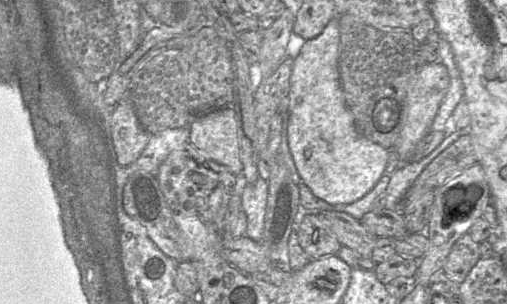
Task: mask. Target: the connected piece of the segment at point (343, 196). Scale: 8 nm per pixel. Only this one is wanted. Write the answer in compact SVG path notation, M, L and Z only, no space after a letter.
M339 17L316 38L306 40L294 59L288 100L288 144L302 181L315 196L331 205L350 204L366 195L385 173L389 150L368 140L356 129L346 106L339 73Z

